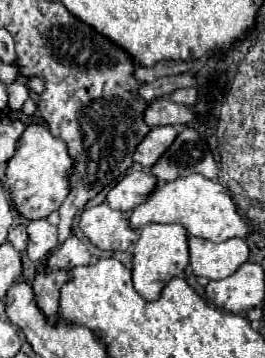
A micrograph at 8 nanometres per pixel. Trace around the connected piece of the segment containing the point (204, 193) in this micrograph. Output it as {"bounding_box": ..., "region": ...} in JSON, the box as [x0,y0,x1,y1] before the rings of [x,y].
{"bounding_box":[129,174,249,242],"region":[[[191,174],[187,178],[177,178],[173,182],[157,184],[151,196],[143,204],[139,204],[129,216],[129,226],[135,230],[151,222],[161,222],[161,224],[175,222],[187,230],[187,236],[197,236],[211,242],[223,242],[235,236],[245,238],[249,234],[245,220],[237,214],[229,190],[213,180],[203,178],[201,174]]]}

